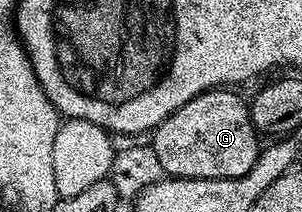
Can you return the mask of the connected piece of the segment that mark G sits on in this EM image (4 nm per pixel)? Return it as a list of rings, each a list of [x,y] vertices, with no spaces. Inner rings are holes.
[[[220,87],[197,95],[154,129],[149,144],[166,176],[233,179],[245,175],[257,163],[261,137],[251,122],[248,102],[235,93]]]

